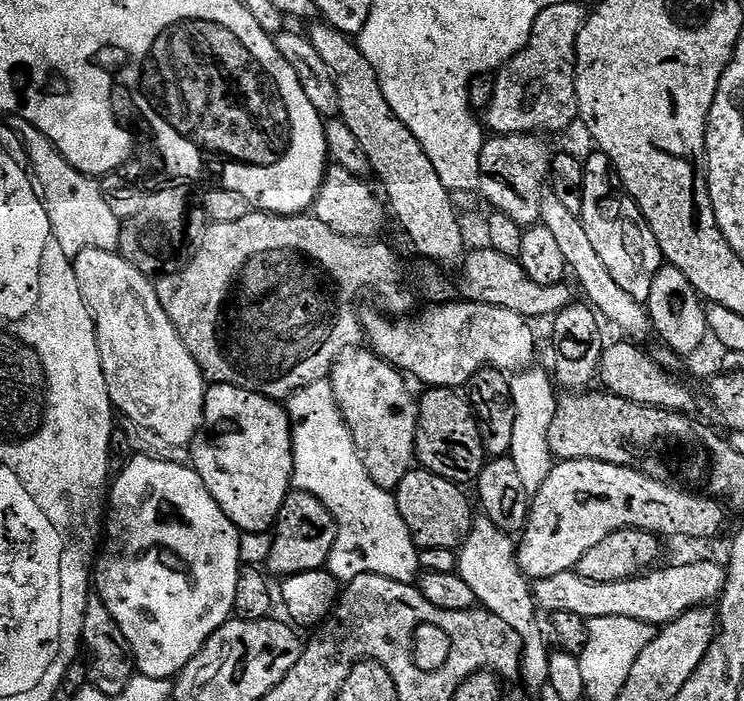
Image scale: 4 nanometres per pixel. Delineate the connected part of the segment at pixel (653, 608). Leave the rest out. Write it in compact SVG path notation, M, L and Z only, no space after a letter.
M696 560L693 564L676 564L673 568L656 571L618 582L590 582L575 570L554 574L535 581L536 606L541 613L578 614L587 621L594 618L634 618L638 622L663 626L692 608L711 605L724 590L726 568L723 563Z

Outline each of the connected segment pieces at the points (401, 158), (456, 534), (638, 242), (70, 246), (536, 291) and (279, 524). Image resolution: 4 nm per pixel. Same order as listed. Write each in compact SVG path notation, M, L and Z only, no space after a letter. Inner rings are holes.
M327 22L313 23L311 28L314 50L318 50L318 58L326 62L336 81L336 93L340 99L339 119L344 120L358 138L368 155L371 171L384 176L388 198L405 232L428 262L459 265L466 256L460 229L461 217L453 193L442 186L442 178L438 178L438 170L434 170L434 162L430 162L418 138L414 138L394 110L390 110L390 102L386 102L378 74L362 54L359 43Z
M420 466L408 472L406 478L394 490L396 505L410 530L412 537L416 539L417 548L451 548L459 549L461 544L472 529L474 511L468 496L461 485L450 482L438 474L429 472L427 468Z
M599 150L593 153L589 160L583 161L584 201L580 203L580 221L598 258L602 258L606 270L610 270L610 278L614 278L614 282L618 282L618 286L622 286L622 290L626 290L630 298L647 305L650 282L665 263L662 250L658 246L658 238L654 238L634 198L624 189L624 183L620 181L610 158Z
M16 118L11 121L12 128L20 132L24 139L24 152L28 155L31 175L38 185L38 191L44 201L44 209L50 218L52 239L66 250L66 254L75 258L82 250L106 250L116 252L120 246L120 226L122 221L110 210L110 205L100 189L100 180L82 174L30 122Z
M495 249L469 251L463 261L464 268L464 296L465 301L474 304L489 304L502 306L506 310L514 310L519 316L533 318L544 316L548 308L555 309L556 288L540 288L522 270L519 259L512 259L505 254L500 254Z
M292 490L278 514L271 536L272 549L268 552L267 571L273 577L287 578L303 572L318 572L327 565L334 550L336 523L330 510L326 510L326 506L322 506L314 494Z

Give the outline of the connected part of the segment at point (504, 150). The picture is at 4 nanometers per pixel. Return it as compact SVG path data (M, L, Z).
M496 134L485 139L480 155L479 195L484 195L486 203L493 204L495 211L513 219L523 230L541 223L540 201L550 172L550 151L540 140L543 139L536 134Z

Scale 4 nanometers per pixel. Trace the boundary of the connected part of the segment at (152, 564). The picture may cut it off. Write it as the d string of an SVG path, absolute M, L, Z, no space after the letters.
M136 454L131 458L133 460L121 470L120 477L117 480L115 477L110 484L110 495L106 500L106 523L102 528L102 551L94 564L94 588L102 598L102 602L106 602L110 614L114 614L114 622L118 622L118 630L126 634L126 642L136 660L137 673L146 678L172 680L180 675L180 671L202 650L204 643L223 624L228 623L233 615L234 594L238 590L238 578L242 567L242 561L240 561L242 533L240 529L233 526L230 518L226 518L226 514L222 514L218 502L214 502L210 490L206 490L195 468L187 464L156 460L153 456Z

